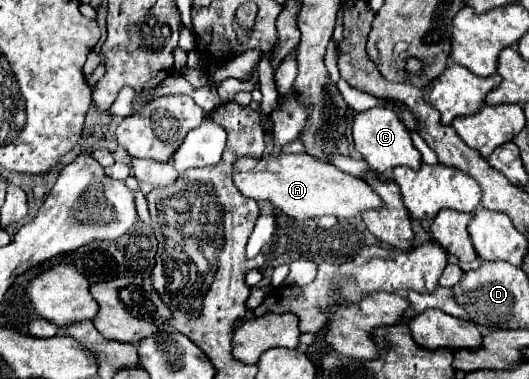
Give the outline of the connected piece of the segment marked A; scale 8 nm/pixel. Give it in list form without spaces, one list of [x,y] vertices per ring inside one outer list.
[[[305,153],[279,155],[279,157],[265,155],[261,159],[243,157],[235,163],[233,181],[245,197],[251,197],[255,201],[269,199],[275,205],[275,209],[279,209],[283,215],[299,221],[323,217],[323,215],[345,219],[345,217],[361,215],[363,211],[383,207],[383,199],[371,189],[367,181],[343,173],[335,165],[313,159]]]

